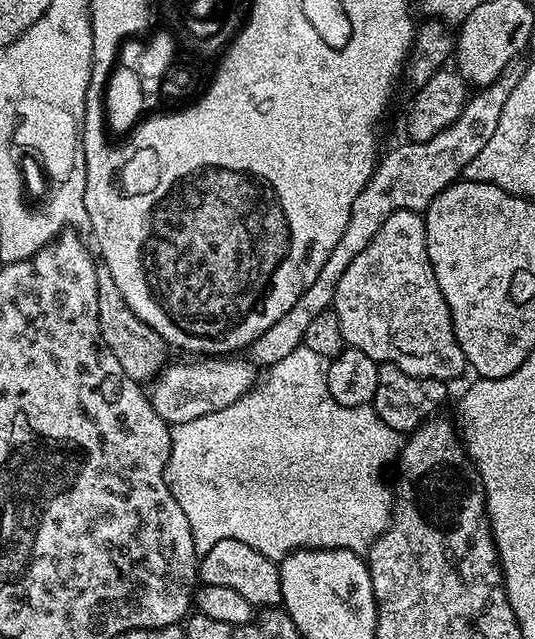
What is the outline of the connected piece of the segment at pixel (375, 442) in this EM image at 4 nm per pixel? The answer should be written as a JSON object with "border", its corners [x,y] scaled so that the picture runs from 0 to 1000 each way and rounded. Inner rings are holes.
{"border":[[[566,541],[550,546],[544,554],[535,554],[527,567],[507,571],[499,582],[501,590],[495,595],[492,590],[484,599],[465,607],[462,617],[445,623],[445,629],[430,629],[430,635],[400,642],[400,648],[378,648],[378,654],[340,660],[321,670],[321,703],[314,726],[307,732],[307,750],[314,754],[318,773],[325,773],[325,786],[340,792],[348,817],[355,817],[355,836],[363,836],[368,865],[378,867],[393,861],[400,848],[415,848],[422,842],[460,848],[460,854],[475,854],[475,861],[518,879],[557,858],[652,858],[656,864],[686,865],[695,850],[723,829],[725,818],[733,814],[735,775],[727,759],[718,759],[718,731],[725,725],[731,728],[746,715],[751,700],[750,678],[721,667],[721,660],[714,660],[714,654],[703,651],[703,642],[693,632],[656,638],[624,629],[609,604],[609,563]]]}

